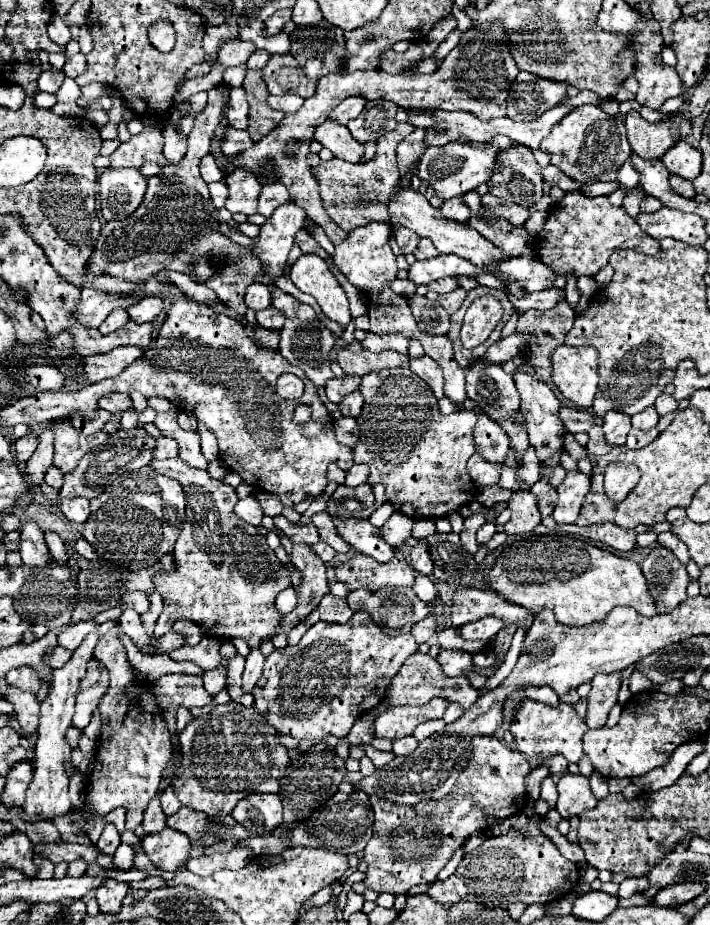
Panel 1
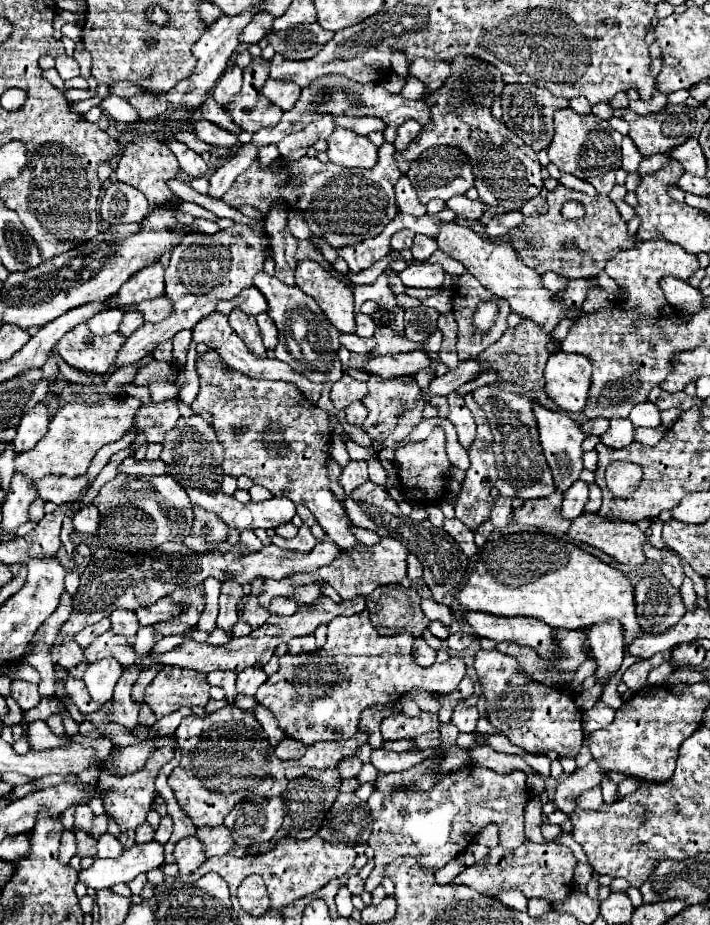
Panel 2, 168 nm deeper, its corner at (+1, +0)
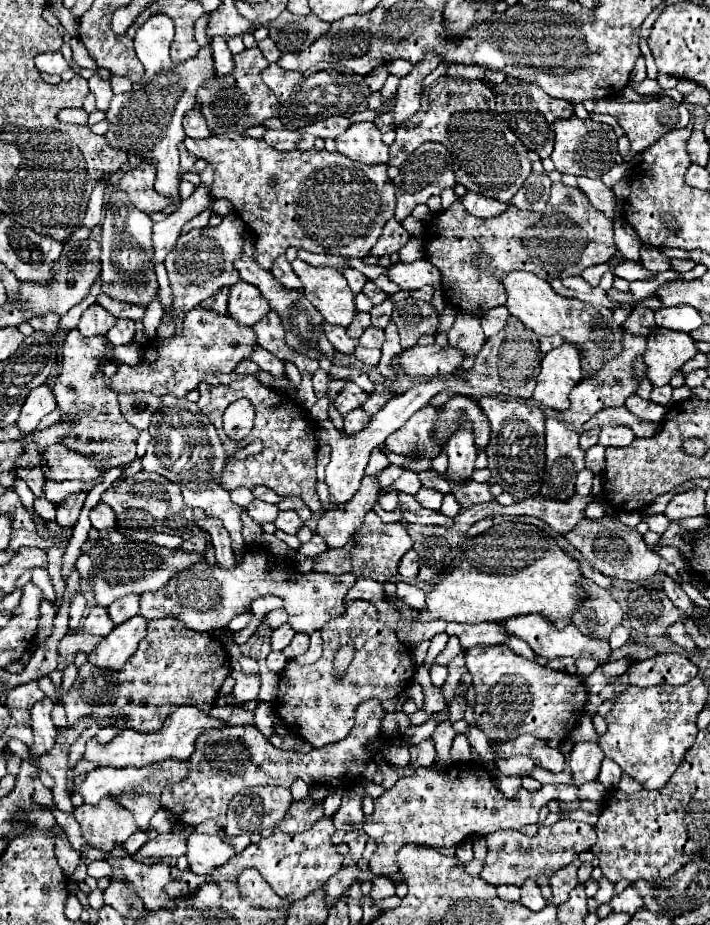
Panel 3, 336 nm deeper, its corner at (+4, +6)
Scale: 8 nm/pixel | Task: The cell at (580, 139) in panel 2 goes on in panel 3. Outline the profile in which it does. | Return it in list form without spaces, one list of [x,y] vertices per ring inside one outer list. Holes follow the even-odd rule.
[[[572,116],[566,120],[556,120],[554,134],[556,134],[556,144],[552,152],[552,162],[556,164],[556,170],[562,174],[600,178],[616,164],[616,156],[618,156],[616,140],[618,138],[608,124],[602,124],[596,120],[580,120]]]

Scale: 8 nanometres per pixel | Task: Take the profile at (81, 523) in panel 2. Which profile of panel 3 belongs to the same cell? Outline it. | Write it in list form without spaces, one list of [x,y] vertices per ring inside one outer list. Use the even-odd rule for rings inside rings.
[[[98,504],[92,512],[90,512],[90,520],[92,520],[92,526],[96,530],[118,530],[118,524],[116,524],[116,518],[114,518],[114,512],[106,506],[106,504]]]

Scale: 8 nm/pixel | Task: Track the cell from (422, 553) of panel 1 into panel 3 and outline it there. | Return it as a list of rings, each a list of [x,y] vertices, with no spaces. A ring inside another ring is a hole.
[[[410,550],[402,556],[400,566],[398,566],[398,574],[406,580],[412,580],[418,576],[418,554],[414,550]]]

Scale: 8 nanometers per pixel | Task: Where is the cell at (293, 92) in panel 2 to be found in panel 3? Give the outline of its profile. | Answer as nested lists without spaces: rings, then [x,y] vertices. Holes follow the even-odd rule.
[[[270,64],[264,72],[262,72],[262,80],[264,84],[276,94],[276,98],[280,102],[286,102],[288,96],[292,94],[296,82],[302,78],[300,72],[292,72],[292,70],[284,70],[278,64]]]

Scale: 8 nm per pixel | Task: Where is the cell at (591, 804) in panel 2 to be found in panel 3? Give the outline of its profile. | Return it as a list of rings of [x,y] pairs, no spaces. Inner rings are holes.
[[[452,764],[444,772],[418,768],[414,778],[402,778],[396,786],[374,800],[374,814],[366,818],[362,830],[376,840],[378,848],[370,858],[370,870],[376,874],[396,874],[396,854],[404,844],[420,846],[456,846],[468,836],[486,836],[496,830],[520,830],[524,824],[536,824],[538,810],[550,800],[578,800],[576,786],[548,784],[538,792],[520,790],[516,800],[502,796],[490,776],[470,776],[470,766]]]

